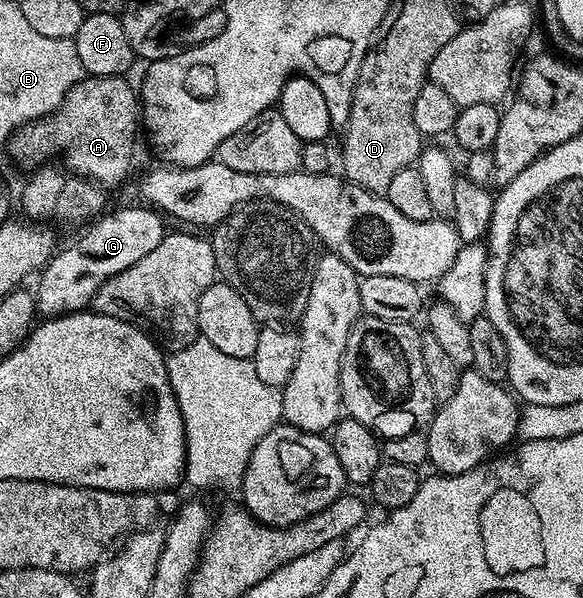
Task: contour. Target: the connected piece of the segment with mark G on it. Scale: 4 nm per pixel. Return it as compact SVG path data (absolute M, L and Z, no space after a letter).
M138 206L108 210L84 230L88 231L76 243L69 244L64 251L63 248L56 250L46 267L38 272L39 284L33 287L35 310L40 316L54 317L90 308L97 289L101 289L109 277L121 273L121 269L129 269L129 265L137 265L141 257L161 245L165 234L164 216L150 206Z

